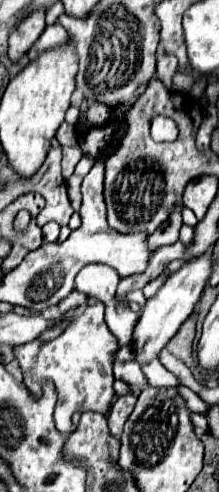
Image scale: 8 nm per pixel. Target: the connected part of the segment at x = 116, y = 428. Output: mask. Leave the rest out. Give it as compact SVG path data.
M120 396L112 410L110 410L110 416L108 416L108 426L110 426L110 434L114 438L120 438L122 436L122 428L124 428L124 422L128 420L130 412L134 410L134 404L136 404L136 396Z

